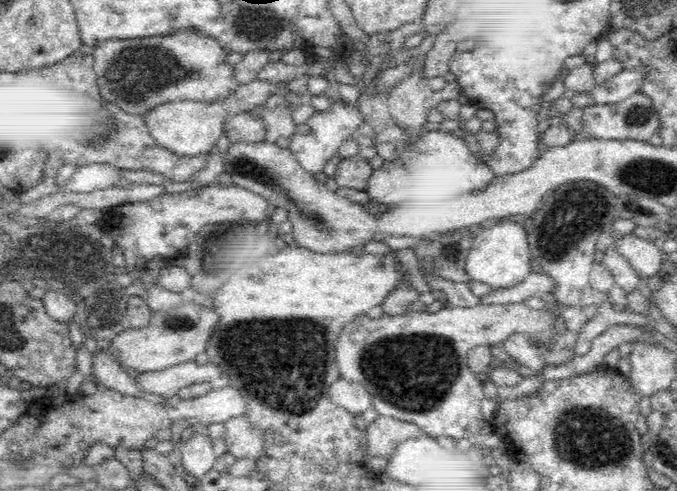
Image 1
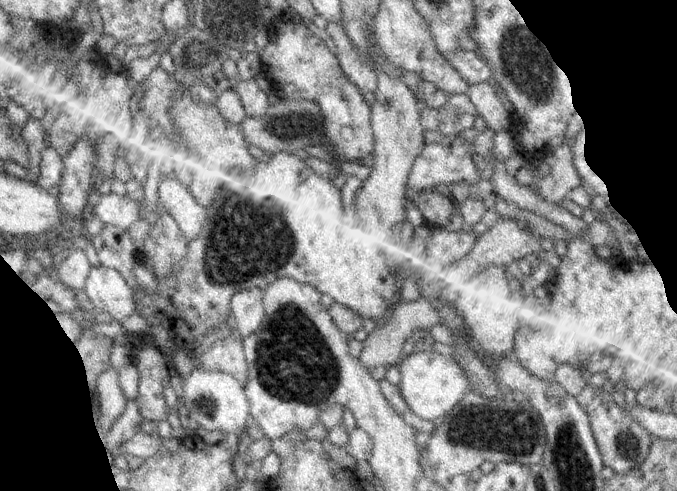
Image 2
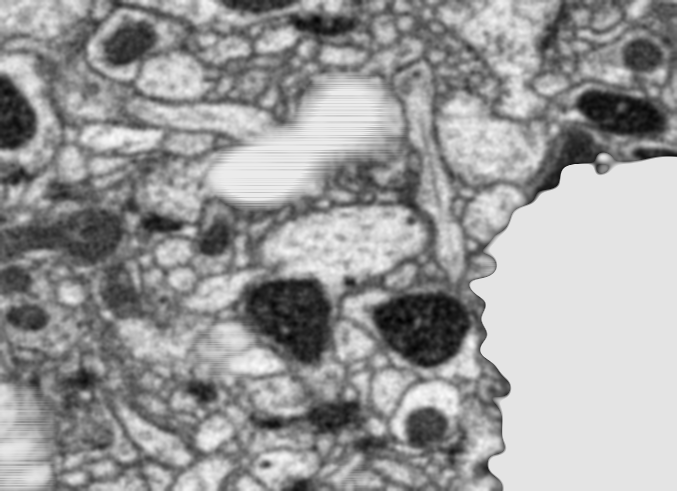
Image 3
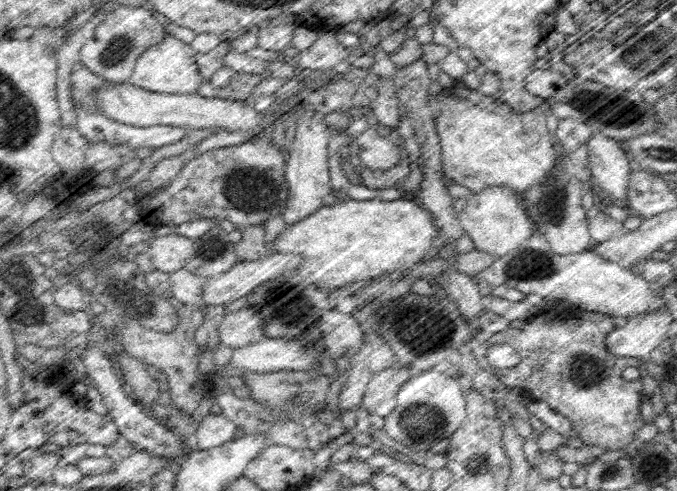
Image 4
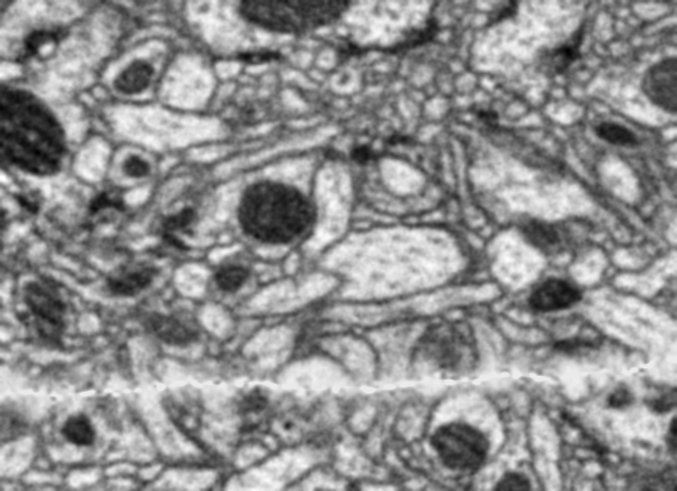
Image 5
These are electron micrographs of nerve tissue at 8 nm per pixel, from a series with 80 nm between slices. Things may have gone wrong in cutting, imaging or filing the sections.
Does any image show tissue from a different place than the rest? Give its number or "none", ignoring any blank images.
none

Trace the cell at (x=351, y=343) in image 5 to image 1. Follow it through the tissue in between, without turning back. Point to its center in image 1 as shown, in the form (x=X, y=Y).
(x=355, y=399)

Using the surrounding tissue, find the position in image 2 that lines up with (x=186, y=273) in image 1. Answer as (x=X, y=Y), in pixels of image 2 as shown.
(x=266, y=109)

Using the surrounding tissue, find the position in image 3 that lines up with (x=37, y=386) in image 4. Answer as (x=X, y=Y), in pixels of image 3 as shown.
(x=37, y=386)

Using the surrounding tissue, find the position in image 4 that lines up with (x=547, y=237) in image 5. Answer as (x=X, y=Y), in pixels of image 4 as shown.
(x=523, y=206)

